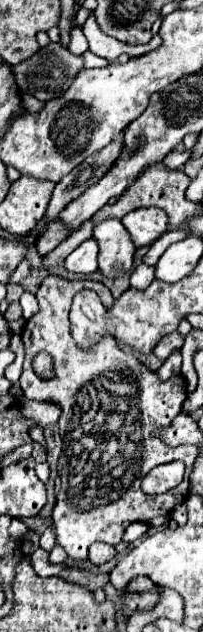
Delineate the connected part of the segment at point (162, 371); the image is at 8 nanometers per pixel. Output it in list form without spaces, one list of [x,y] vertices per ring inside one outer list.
[[[169,356],[161,364],[161,368],[157,370],[157,374],[159,374],[161,380],[169,380],[173,376],[179,376],[181,374],[181,356]]]

